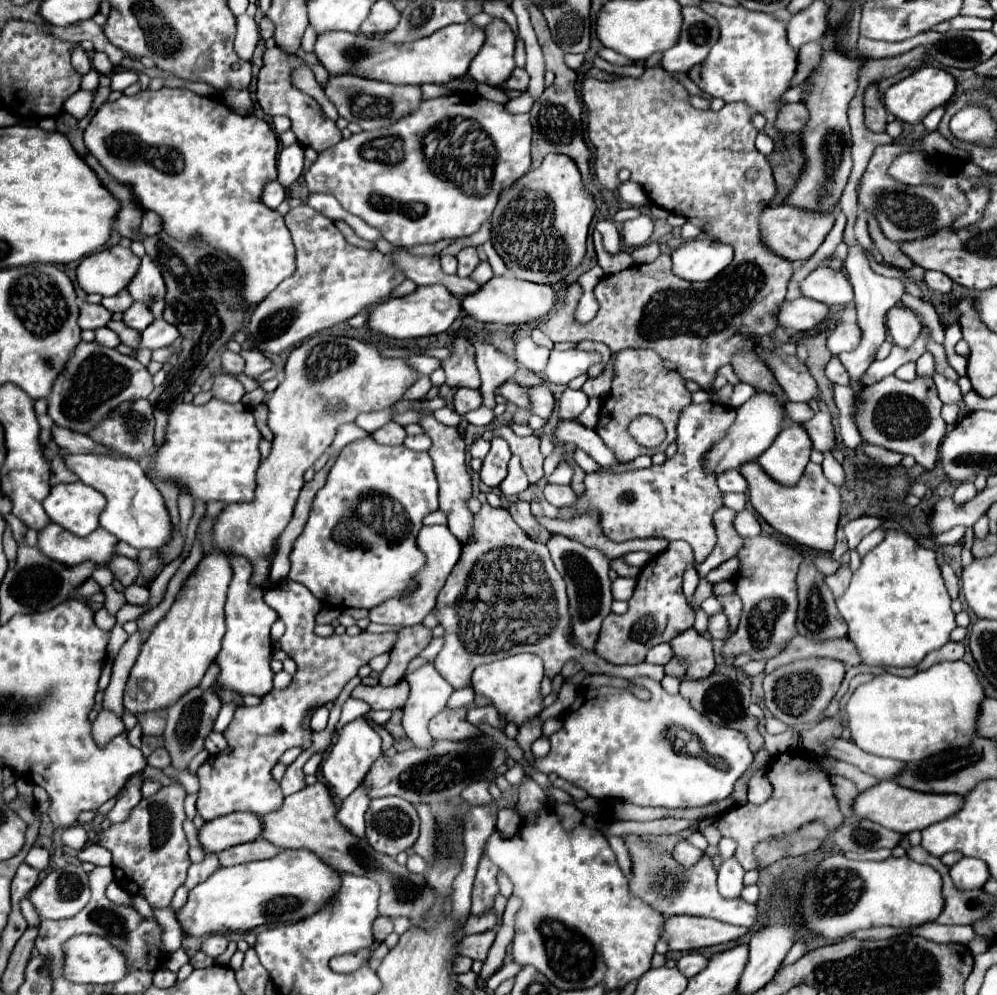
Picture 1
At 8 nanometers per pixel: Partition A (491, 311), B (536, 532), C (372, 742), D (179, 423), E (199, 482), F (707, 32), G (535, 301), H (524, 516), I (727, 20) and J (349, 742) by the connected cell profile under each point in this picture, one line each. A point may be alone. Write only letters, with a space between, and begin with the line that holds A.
A G
B H
C J
D E
F
I

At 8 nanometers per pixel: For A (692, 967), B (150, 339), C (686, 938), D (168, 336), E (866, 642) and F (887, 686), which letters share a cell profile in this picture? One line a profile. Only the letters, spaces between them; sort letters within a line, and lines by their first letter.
A
B D
C
E
F

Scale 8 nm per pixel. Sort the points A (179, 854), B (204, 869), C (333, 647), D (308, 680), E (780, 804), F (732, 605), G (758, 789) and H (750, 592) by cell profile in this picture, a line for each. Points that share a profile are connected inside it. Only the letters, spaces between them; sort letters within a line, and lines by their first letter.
A
B
C D
E
F
G
H

